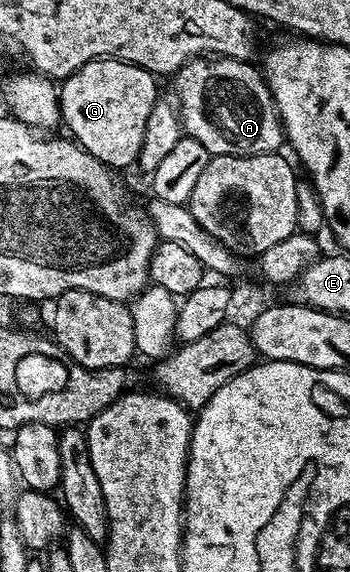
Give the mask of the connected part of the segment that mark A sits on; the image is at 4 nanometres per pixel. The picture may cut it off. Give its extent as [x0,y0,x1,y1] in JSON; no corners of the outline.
[172,57,283,157]

